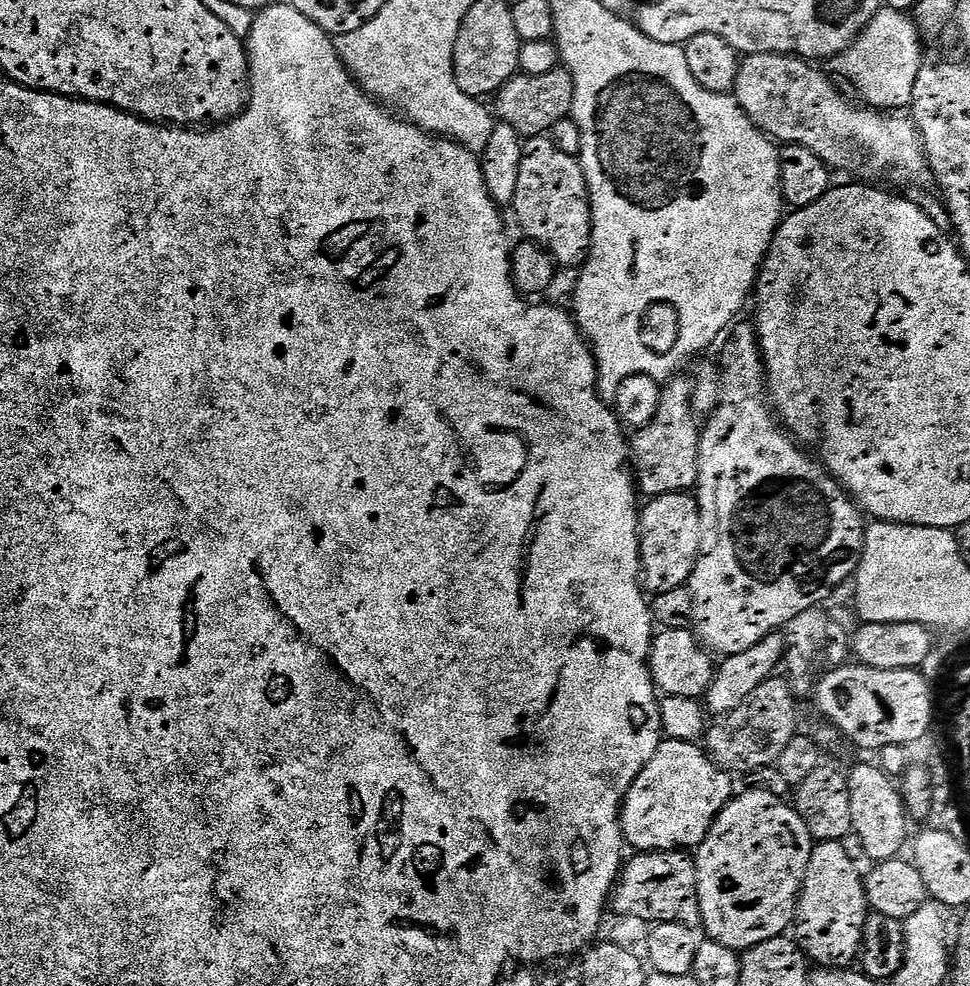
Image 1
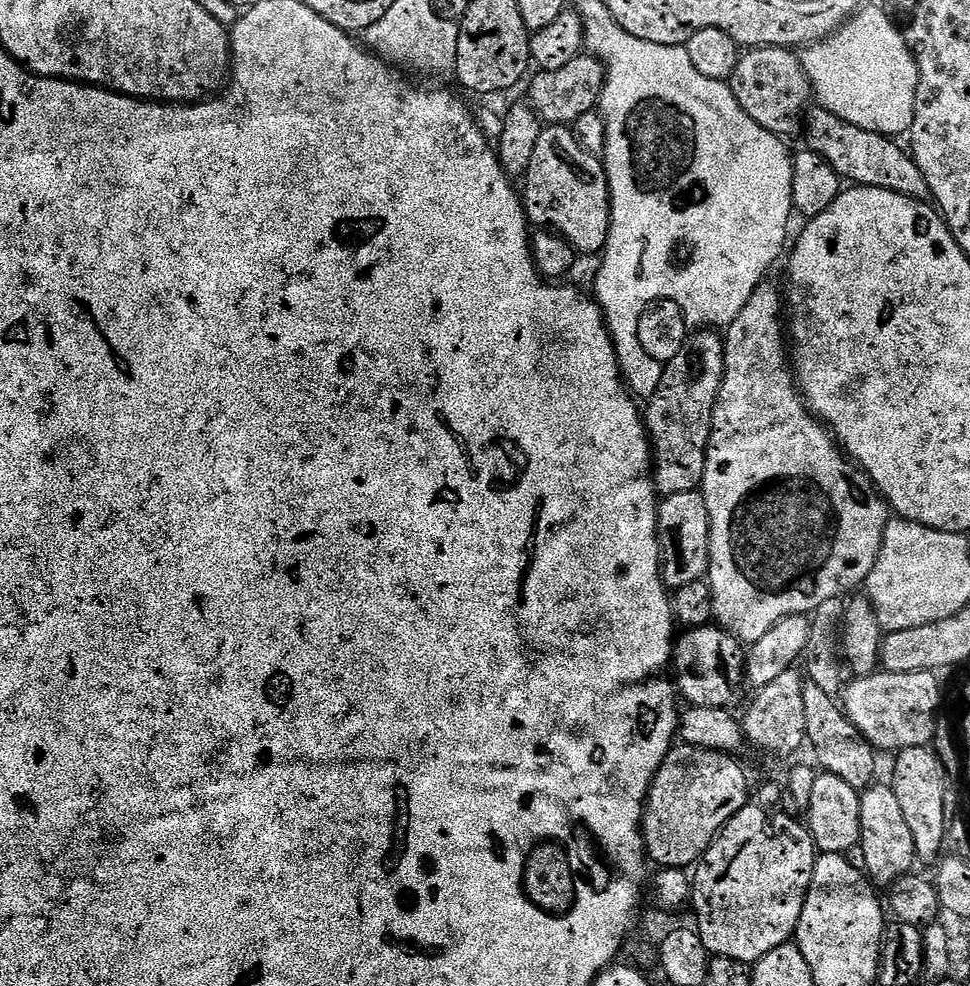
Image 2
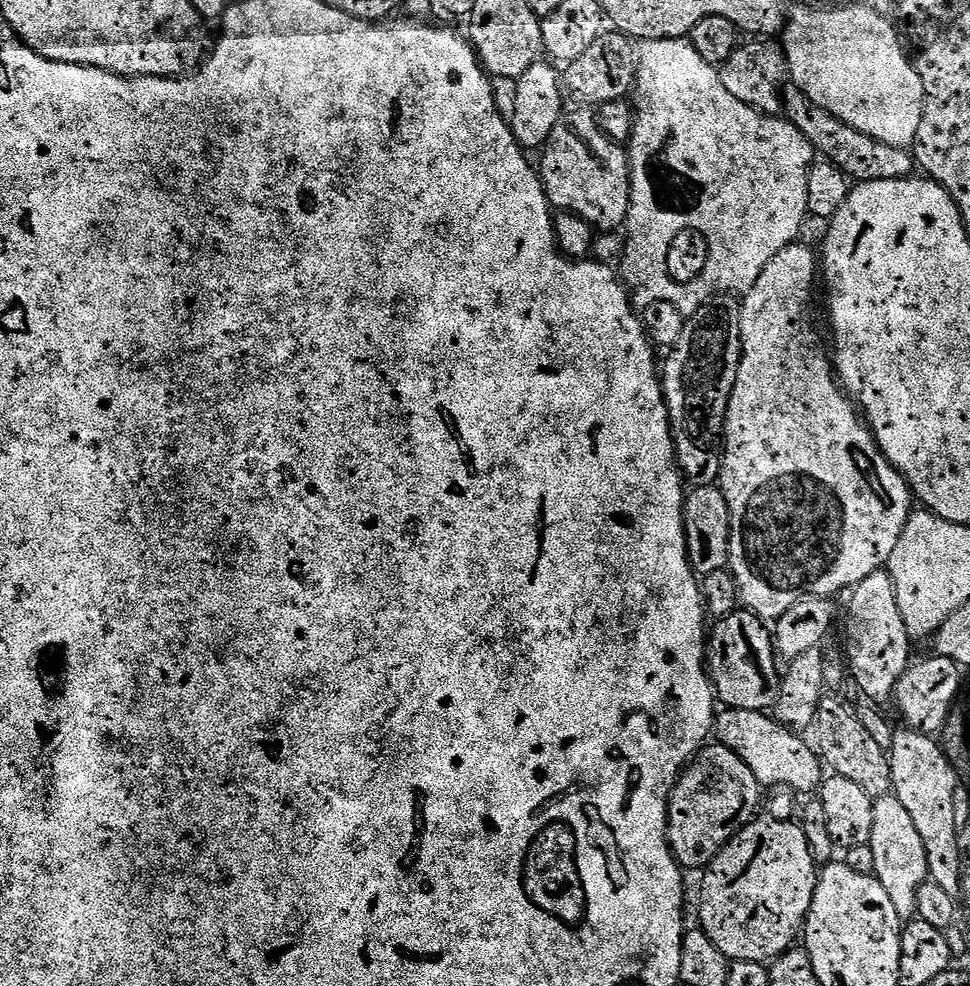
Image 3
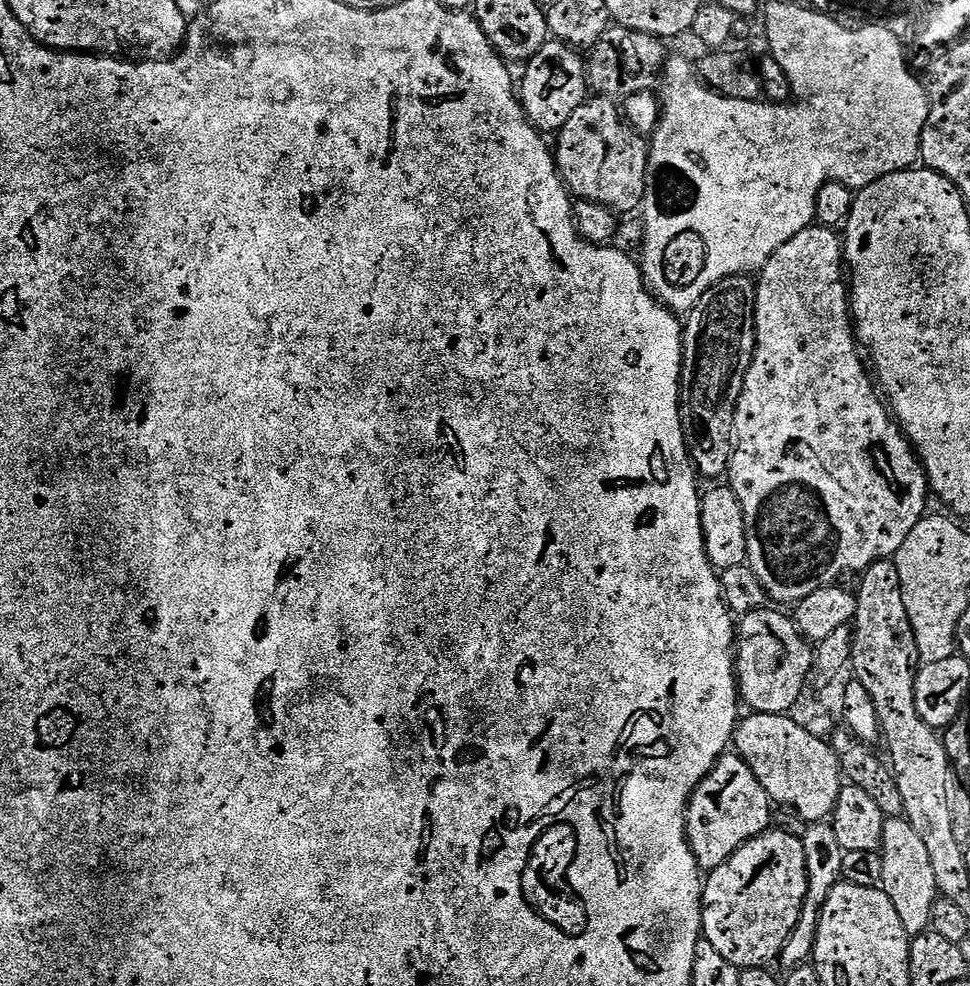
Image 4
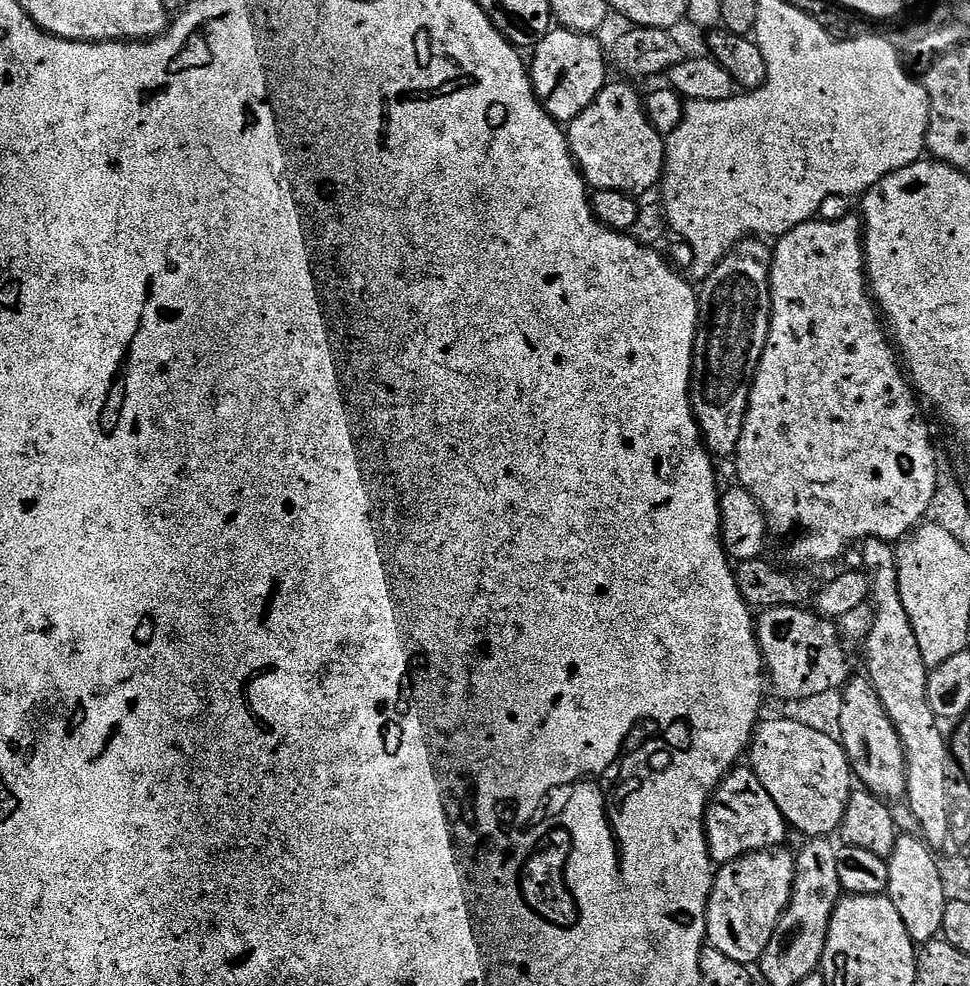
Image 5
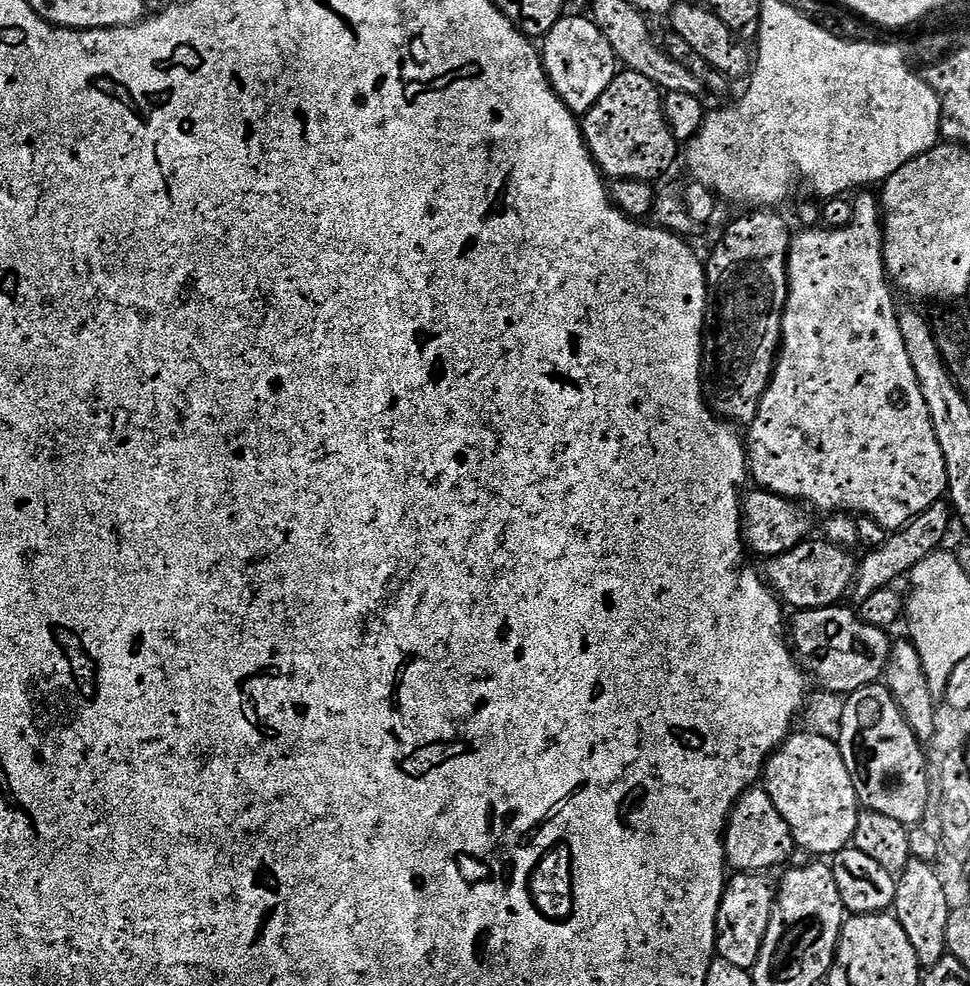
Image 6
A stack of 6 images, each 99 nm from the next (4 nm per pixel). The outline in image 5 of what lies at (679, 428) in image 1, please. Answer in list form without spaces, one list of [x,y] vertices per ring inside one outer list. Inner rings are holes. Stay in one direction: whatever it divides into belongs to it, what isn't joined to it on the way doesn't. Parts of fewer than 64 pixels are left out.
[[[749,238],[737,244],[731,252],[727,252],[714,266],[714,270],[703,280],[702,287],[698,292],[700,302],[700,326],[696,329],[696,341],[694,342],[694,354],[692,355],[692,388],[690,390],[690,402],[692,403],[692,413],[696,419],[696,425],[700,428],[700,438],[704,442],[705,448],[712,453],[713,457],[728,456],[735,457],[736,447],[742,438],[742,426],[748,413],[748,399],[752,389],[752,380],[758,370],[758,362],[762,358],[762,350],[766,350],[766,338],[770,334],[770,318],[772,317],[772,248],[763,239]]]

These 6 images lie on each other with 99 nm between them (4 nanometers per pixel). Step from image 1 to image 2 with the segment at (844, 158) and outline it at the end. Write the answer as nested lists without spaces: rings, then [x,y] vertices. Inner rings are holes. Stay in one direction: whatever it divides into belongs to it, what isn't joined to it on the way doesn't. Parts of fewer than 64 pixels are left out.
[[[754,48],[745,51],[733,70],[730,87],[738,106],[750,118],[754,118],[758,126],[781,138],[789,138],[801,131],[800,115],[808,100],[810,104],[810,85],[801,57],[795,51],[787,48]]]

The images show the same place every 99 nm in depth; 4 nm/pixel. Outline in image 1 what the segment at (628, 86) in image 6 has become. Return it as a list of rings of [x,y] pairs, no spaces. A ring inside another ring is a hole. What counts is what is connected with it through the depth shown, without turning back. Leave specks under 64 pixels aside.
[[[555,154],[547,160],[544,156],[525,155],[518,171],[518,184],[510,212],[516,215],[516,224],[527,239],[539,245],[557,265],[583,265],[592,238],[592,218],[589,198],[579,167],[567,164],[563,155]]]

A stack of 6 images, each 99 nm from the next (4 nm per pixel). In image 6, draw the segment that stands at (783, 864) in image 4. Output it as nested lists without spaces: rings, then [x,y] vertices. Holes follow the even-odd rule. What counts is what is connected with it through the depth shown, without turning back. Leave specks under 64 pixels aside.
[[[746,872],[733,875],[725,883],[716,919],[716,950],[719,959],[749,970],[758,962],[758,954],[762,950],[762,942],[766,938],[766,930],[776,905],[776,888],[773,881],[771,884],[768,879],[764,874]]]

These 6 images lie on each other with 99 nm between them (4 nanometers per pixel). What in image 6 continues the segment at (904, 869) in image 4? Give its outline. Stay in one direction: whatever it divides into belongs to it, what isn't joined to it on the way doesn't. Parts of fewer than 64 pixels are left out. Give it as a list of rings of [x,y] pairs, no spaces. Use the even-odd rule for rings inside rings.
[[[913,859],[907,870],[898,877],[894,915],[902,930],[906,930],[906,938],[910,938],[921,965],[934,965],[946,955],[944,935],[948,914],[949,908],[940,873],[931,863]]]

